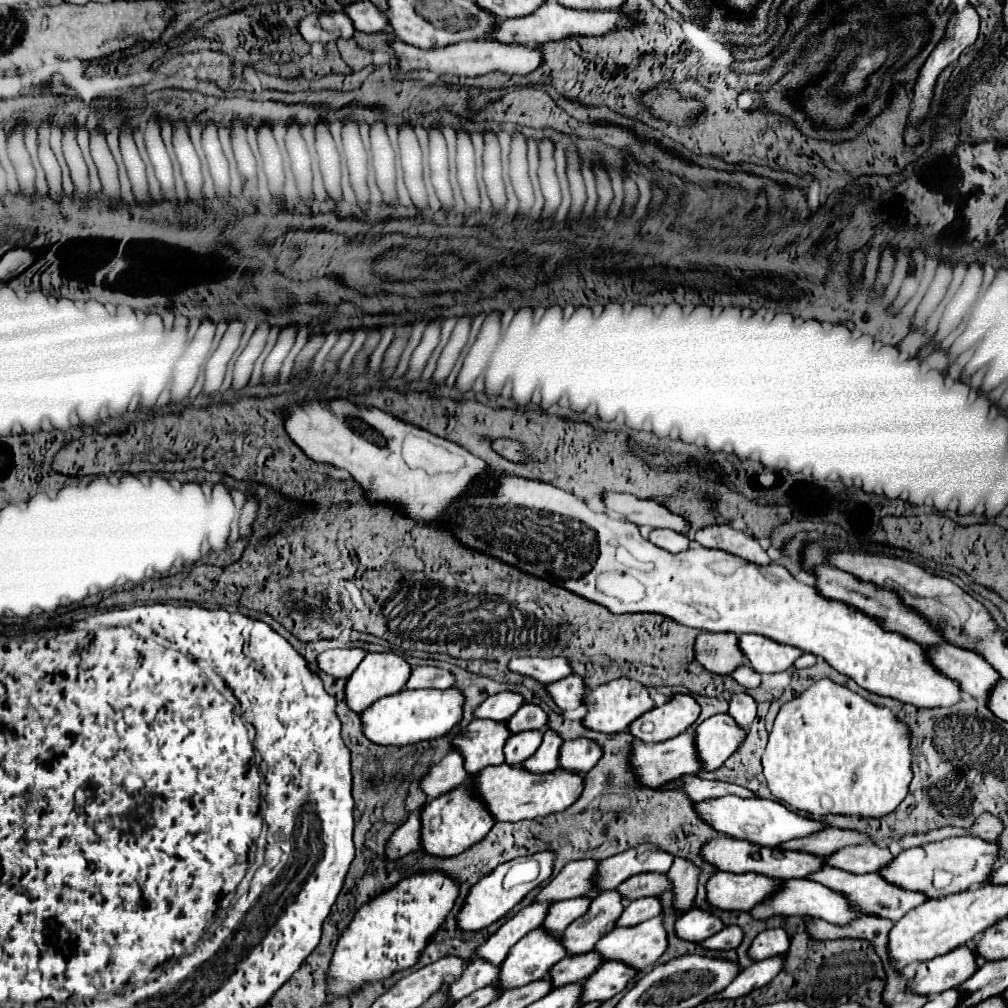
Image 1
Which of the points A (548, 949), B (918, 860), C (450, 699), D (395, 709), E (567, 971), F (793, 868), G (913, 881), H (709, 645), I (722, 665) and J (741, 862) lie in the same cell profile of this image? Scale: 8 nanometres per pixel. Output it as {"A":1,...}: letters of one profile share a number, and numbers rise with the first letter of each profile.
{"A":1,"B":2,"C":3,"D":3,"E":4,"F":5,"G":2,"H":6,"I":6,"J":5}

